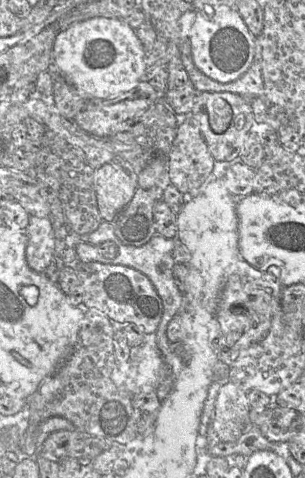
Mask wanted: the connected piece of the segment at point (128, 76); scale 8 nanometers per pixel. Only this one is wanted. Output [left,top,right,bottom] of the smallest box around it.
[52,17,145,100]

